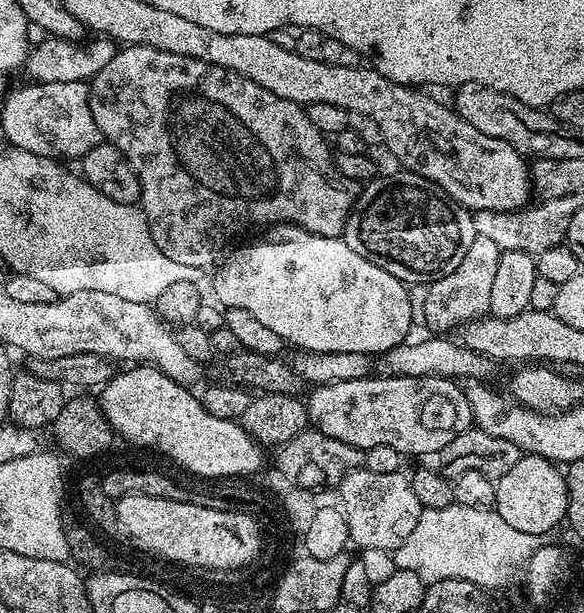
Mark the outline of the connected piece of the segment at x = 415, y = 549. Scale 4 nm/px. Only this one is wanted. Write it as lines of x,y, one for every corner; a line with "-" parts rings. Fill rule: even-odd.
459,503
448,508
424,509
415,529
399,548
392,552
393,566
399,571
416,573
427,584
445,579
472,581
487,589
502,587
514,570
527,564
544,544
543,536
523,533
508,525
493,509
468,509

